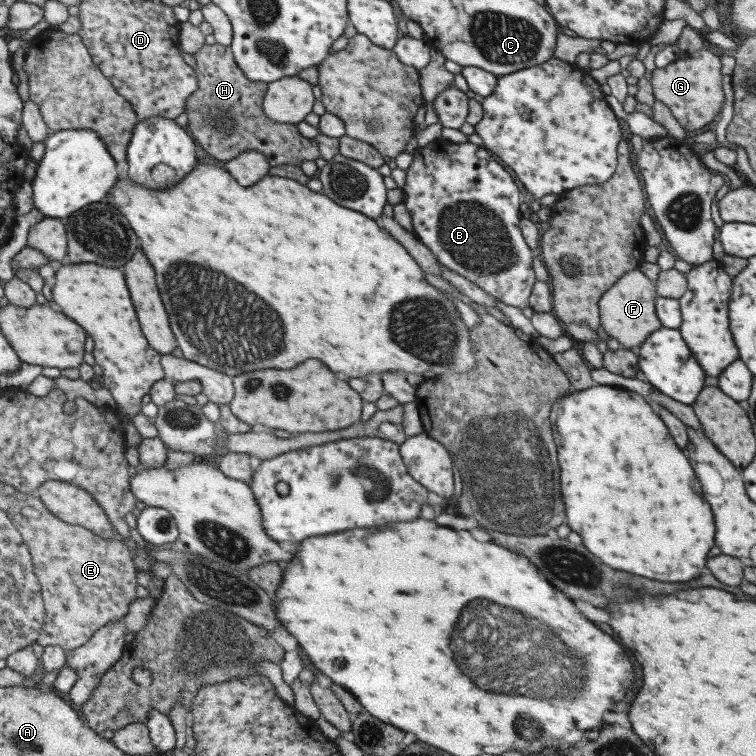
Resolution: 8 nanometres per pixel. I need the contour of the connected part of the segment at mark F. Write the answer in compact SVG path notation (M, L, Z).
M639 268L624 272L598 300L600 326L609 338L615 338L622 348L639 346L651 332L662 327L654 309L656 299L654 282Z

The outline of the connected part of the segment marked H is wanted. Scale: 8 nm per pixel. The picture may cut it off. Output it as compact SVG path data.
M203 43L193 57L195 67L192 69L196 76L197 88L186 98L184 112L188 117L186 125L191 132L190 137L207 154L217 160L227 161L244 150L255 150L266 157L270 166L280 164L299 166L303 160L315 160L320 157L317 141L314 138L306 139L299 135L294 124L278 123L265 116L262 100L268 87L267 83L250 81L236 65L228 46Z

